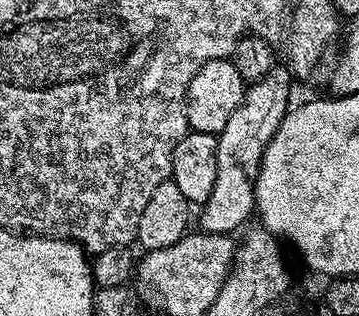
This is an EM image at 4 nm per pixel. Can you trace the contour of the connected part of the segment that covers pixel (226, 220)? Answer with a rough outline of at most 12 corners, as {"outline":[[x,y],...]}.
{"outline":[[290,69],[246,87],[216,133],[200,231],[233,234],[291,107]]}

